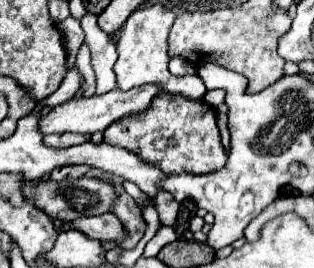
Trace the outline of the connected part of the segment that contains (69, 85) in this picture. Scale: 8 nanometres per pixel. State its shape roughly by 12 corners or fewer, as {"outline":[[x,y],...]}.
{"outline":[[68,71],[62,85],[40,107],[56,107],[80,89],[80,71]]}

